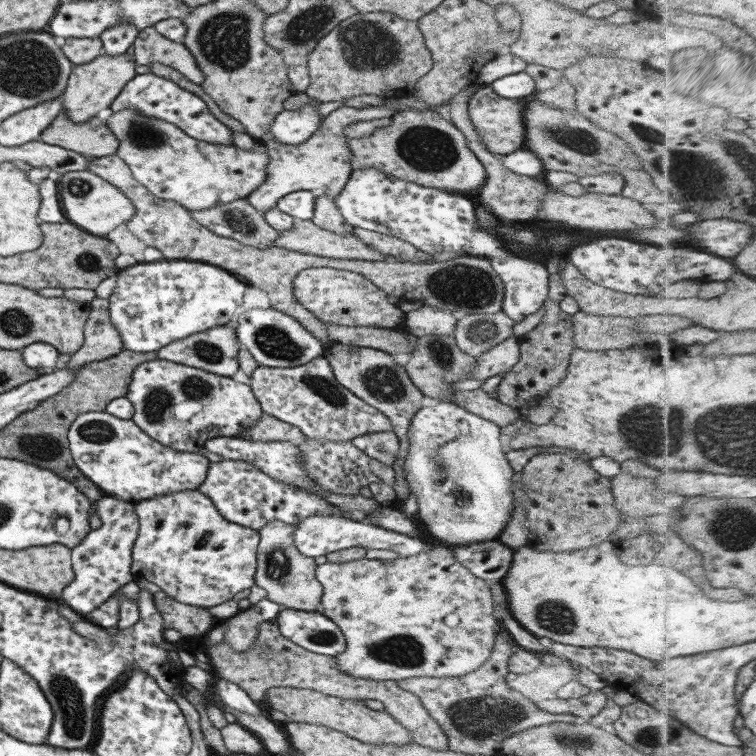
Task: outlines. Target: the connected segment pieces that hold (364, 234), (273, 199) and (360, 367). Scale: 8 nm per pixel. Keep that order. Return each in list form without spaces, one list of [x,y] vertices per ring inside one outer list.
[[[352,228],[351,234],[357,236],[365,245],[369,245],[369,247],[373,247],[373,249],[377,249],[385,255],[401,257],[403,260],[415,259],[415,262],[432,262],[430,254],[421,252],[399,238],[364,230],[363,228]]]
[[[391,101],[391,107],[369,105],[366,107],[346,107],[342,106],[323,117],[317,130],[313,132],[305,142],[301,144],[295,144],[291,146],[289,144],[279,144],[275,140],[271,140],[267,136],[259,139],[263,145],[265,145],[265,153],[269,158],[268,166],[266,167],[265,181],[253,192],[246,197],[246,202],[255,208],[258,213],[265,212],[269,208],[276,207],[277,200],[285,197],[285,194],[290,194],[296,191],[309,191],[315,192],[314,196],[325,195],[331,197],[333,200],[343,191],[347,180],[351,174],[350,168],[350,156],[349,148],[347,148],[347,137],[345,136],[345,127],[351,123],[359,121],[368,121],[383,117],[391,117],[397,110],[393,107],[393,101]]]
[[[337,342],[325,349],[323,353],[327,360],[335,380],[352,392],[357,398],[360,398],[373,408],[376,408],[381,414],[384,414],[391,423],[392,431],[398,439],[397,454],[395,462],[391,464],[393,469],[393,497],[391,498],[395,505],[405,502],[408,495],[407,481],[405,481],[405,452],[409,446],[407,437],[407,426],[411,422],[413,415],[421,408],[422,394],[413,386],[404,366],[396,364],[389,353],[375,350],[373,348],[355,347],[344,345]]]

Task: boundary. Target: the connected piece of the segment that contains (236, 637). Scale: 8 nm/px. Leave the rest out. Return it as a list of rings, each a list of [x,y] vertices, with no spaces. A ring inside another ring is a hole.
[[[263,598],[222,621],[225,624],[222,637],[225,638],[225,644],[235,653],[247,653],[256,640],[257,626],[261,622],[274,620],[282,608],[282,605]]]

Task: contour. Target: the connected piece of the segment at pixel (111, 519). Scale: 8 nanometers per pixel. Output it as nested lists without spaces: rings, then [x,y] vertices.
[[[107,494],[101,495],[95,501],[95,514],[101,520],[101,525],[89,529],[81,543],[71,549],[70,564],[74,577],[61,591],[58,602],[67,604],[73,612],[83,616],[105,602],[120,586],[132,581],[131,547],[139,526],[137,513],[133,508],[133,502]]]

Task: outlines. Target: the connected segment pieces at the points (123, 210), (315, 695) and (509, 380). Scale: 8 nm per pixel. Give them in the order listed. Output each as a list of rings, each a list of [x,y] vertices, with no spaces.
[[[72,171],[59,176],[55,182],[66,220],[85,233],[105,237],[115,227],[127,223],[135,213],[131,202],[117,188],[89,171]]]
[[[283,686],[267,689],[265,700],[267,700],[269,708],[283,713],[291,722],[326,726],[355,738],[359,742],[367,742],[367,744],[375,744],[375,746],[383,746],[383,744],[405,746],[412,742],[409,731],[401,723],[397,723],[385,711],[369,710],[363,701],[342,700],[342,698],[327,696],[327,694],[313,689]]]
[[[546,299],[542,303],[543,317],[541,321],[532,328],[531,331],[519,337],[519,356],[518,361],[511,368],[508,376],[503,376],[499,385],[495,388],[497,400],[507,406],[513,407],[521,411],[521,407],[532,398],[540,398],[545,396],[545,393],[551,389],[552,385],[557,385],[565,373],[567,373],[567,365],[569,364],[569,355],[575,348],[574,344],[574,326],[567,320],[570,320],[571,315],[562,312],[558,308],[558,304]]]

